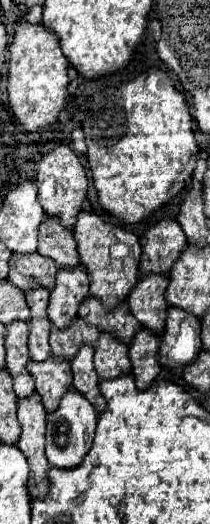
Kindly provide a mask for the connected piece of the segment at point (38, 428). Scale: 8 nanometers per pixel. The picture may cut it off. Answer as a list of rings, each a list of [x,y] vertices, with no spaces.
[[[37,392],[31,398],[19,400],[19,422],[23,428],[19,448],[27,458],[29,464],[29,480],[27,480],[27,492],[31,500],[45,498],[45,492],[49,492],[49,460],[45,456],[45,408],[41,404],[41,396]]]

